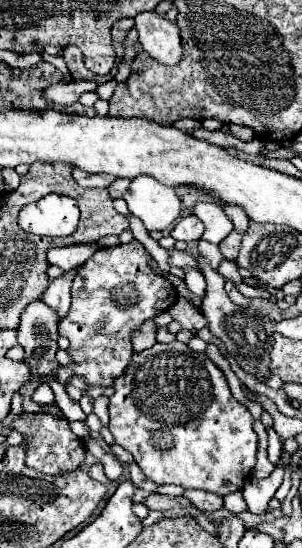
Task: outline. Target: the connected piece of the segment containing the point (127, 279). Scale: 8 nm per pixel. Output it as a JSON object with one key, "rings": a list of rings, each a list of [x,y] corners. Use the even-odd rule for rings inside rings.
{"rings":[[[131,241],[129,245],[97,249],[97,253],[79,269],[71,287],[71,309],[58,326],[59,334],[71,343],[71,347],[67,349],[67,353],[71,355],[71,363],[67,367],[59,365],[59,369],[55,371],[59,383],[67,385],[73,377],[83,377],[87,381],[87,389],[97,385],[111,387],[113,381],[125,371],[133,355],[131,333],[137,331],[143,321],[167,311],[177,301],[173,285],[149,265],[149,259],[151,255],[145,251],[145,247],[139,241]]]}

